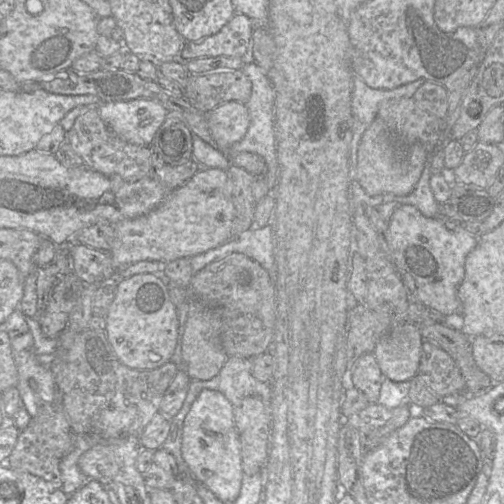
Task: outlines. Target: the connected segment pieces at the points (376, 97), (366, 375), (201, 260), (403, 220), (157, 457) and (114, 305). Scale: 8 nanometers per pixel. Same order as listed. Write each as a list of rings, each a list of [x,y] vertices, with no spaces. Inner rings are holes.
[[[356,76],[354,77],[354,87],[351,101],[353,115],[353,173],[356,167],[357,147],[361,139],[361,135],[376,119],[379,105],[383,101],[390,99],[413,98],[416,90],[425,82],[427,82],[426,79],[420,78],[394,89],[373,89],[367,86],[360,78]]]
[[[372,352],[361,355],[351,364],[351,382],[355,388],[365,394],[369,403],[377,402],[384,377]]]
[[[272,225],[253,227],[241,235],[230,238],[223,244],[190,258],[194,273],[211,262],[232,253],[241,253],[258,262],[274,279],[276,271],[274,253],[274,229]]]
[[[399,204],[388,220],[384,238],[389,258],[400,273],[412,301],[419,302],[443,315],[461,314],[462,305],[458,297],[458,288],[465,276],[466,257],[477,245],[477,237],[470,234],[462,224],[450,228],[435,217],[424,216],[415,206]]]
[[[163,447],[153,452],[153,464],[141,473],[147,489],[170,490],[178,476],[175,458]]]
[[[139,274],[119,280],[104,319],[104,332],[123,365],[135,370],[153,370],[172,361],[180,340],[179,317],[169,297],[168,285],[155,274]]]

